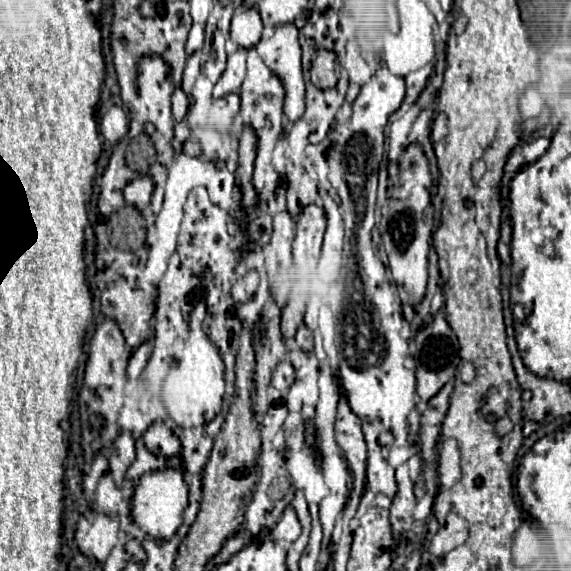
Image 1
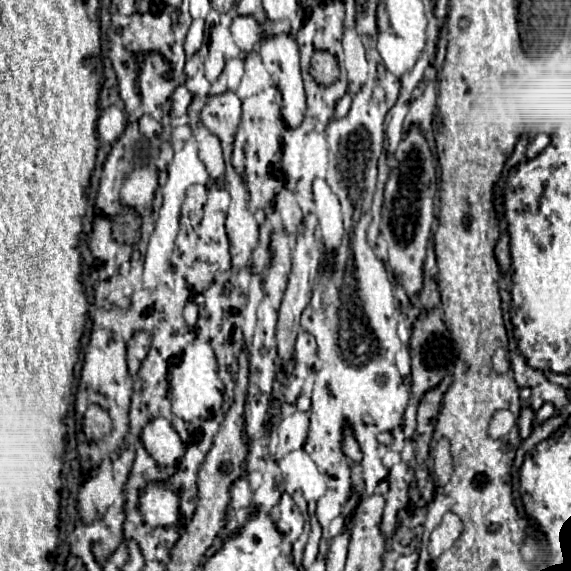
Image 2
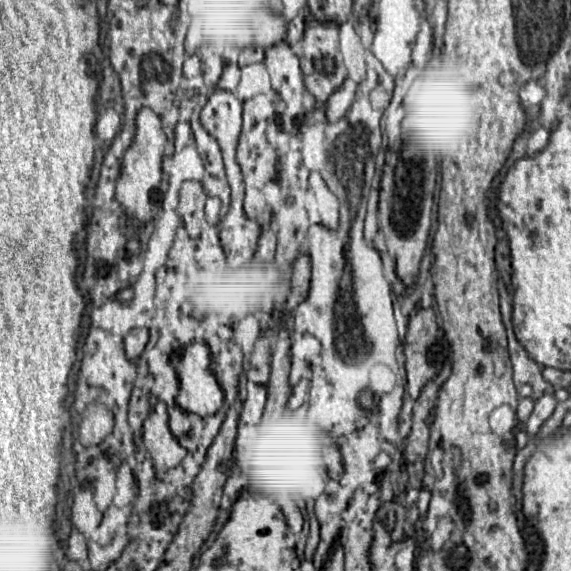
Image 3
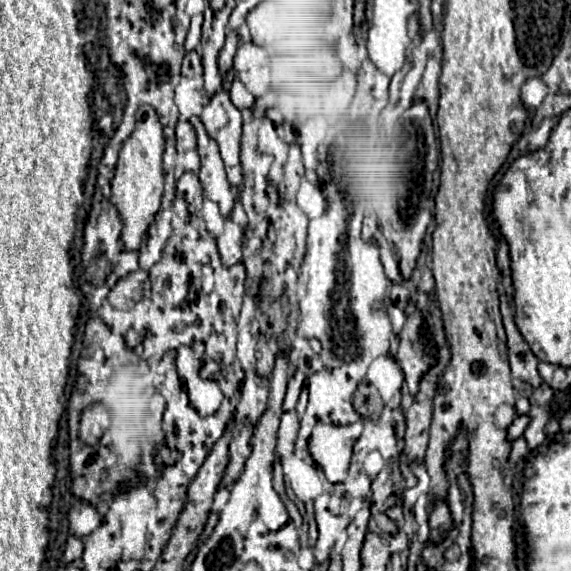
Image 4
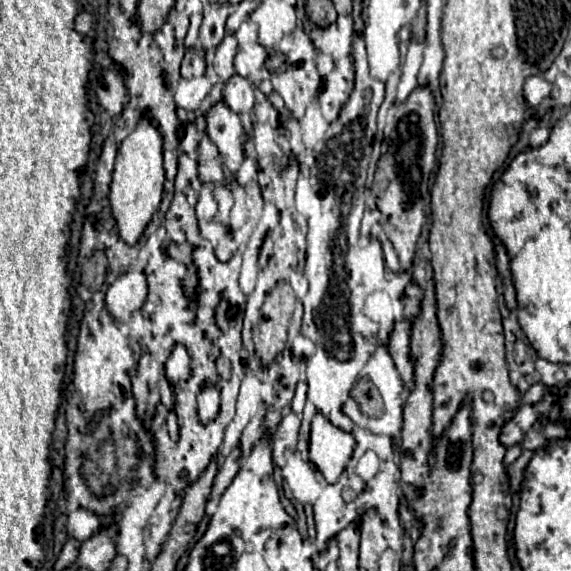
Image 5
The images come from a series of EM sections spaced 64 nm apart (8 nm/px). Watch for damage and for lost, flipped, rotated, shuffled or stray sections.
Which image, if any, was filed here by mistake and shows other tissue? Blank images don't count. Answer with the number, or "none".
none

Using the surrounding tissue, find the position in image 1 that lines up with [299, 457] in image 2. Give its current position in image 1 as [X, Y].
[299, 457]

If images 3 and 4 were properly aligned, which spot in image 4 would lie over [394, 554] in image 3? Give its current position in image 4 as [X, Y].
[394, 554]

